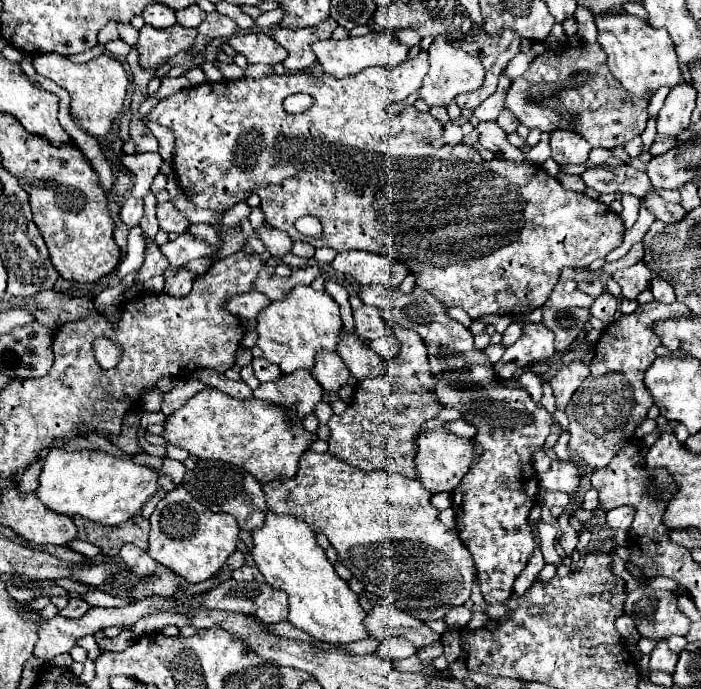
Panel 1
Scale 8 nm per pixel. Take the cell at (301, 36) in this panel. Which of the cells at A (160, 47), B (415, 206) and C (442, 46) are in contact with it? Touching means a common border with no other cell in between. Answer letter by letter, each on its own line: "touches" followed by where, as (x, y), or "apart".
A: apart
B: touches (298, 72)
C: apart

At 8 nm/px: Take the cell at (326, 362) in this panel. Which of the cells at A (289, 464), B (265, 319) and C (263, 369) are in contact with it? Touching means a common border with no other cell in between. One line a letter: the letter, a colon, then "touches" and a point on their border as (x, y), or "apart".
A: apart
B: touches (318, 355)
C: apart

